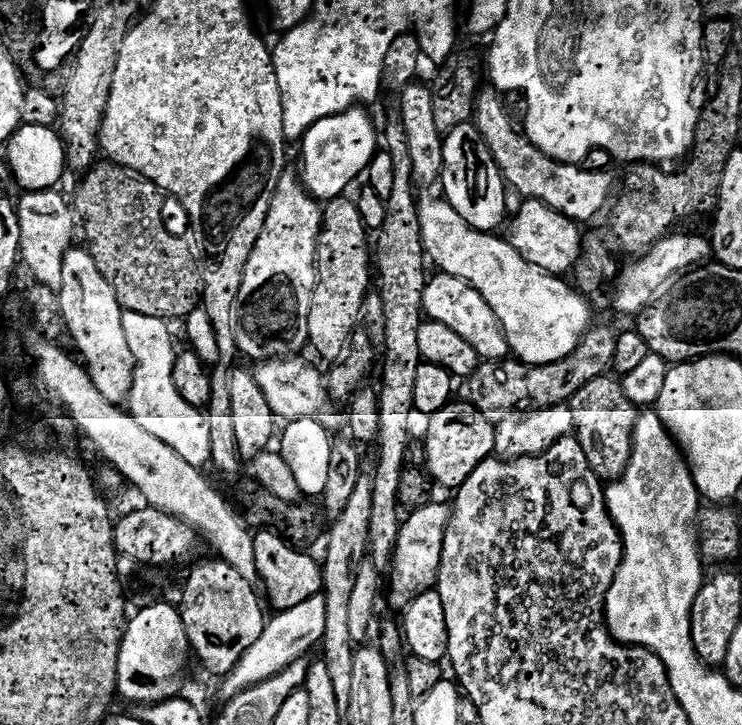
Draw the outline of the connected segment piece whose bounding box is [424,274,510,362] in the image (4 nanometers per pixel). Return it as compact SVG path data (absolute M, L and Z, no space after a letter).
M436 274L424 287L424 315L428 320L438 322L442 326L448 326L454 334L464 338L480 355L481 361L499 362L509 355L508 339L486 298L478 294L462 278Z

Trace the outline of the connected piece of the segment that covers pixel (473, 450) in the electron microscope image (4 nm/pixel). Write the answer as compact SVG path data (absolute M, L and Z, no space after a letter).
M450 403L442 410L438 410L438 414L427 417L426 424L428 437L423 437L422 440L424 453L428 459L426 471L437 485L440 483L444 488L460 489L466 478L470 478L470 474L478 470L480 463L489 459L496 451L494 446L496 425L491 424L483 414L469 404Z

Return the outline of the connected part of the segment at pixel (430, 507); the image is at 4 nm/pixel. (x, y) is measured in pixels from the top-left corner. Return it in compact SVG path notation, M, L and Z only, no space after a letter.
M429 502L426 506L409 511L403 517L390 569L392 604L397 610L407 608L414 598L435 589L442 566L442 546L450 517L452 517L451 507L447 503L444 505L436 502Z

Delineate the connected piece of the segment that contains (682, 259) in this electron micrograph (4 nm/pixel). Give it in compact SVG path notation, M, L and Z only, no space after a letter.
M674 232L664 237L648 253L629 263L632 265L621 269L614 284L614 290L620 293L620 309L616 312L617 315L638 316L649 304L653 303L658 294L656 292L670 278L680 272L687 273L689 270L703 265L712 256L712 246L707 237L678 233Z

